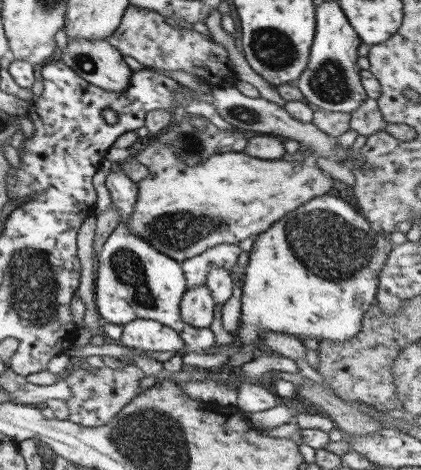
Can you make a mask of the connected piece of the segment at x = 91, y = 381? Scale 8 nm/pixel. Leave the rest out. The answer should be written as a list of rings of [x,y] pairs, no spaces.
[[[124,364],[119,370],[111,367],[96,368],[89,372],[75,367],[71,372],[64,372],[63,379],[68,384],[72,397],[66,400],[69,409],[69,420],[86,427],[106,425],[141,391],[139,380],[144,377],[143,370],[137,365]]]

